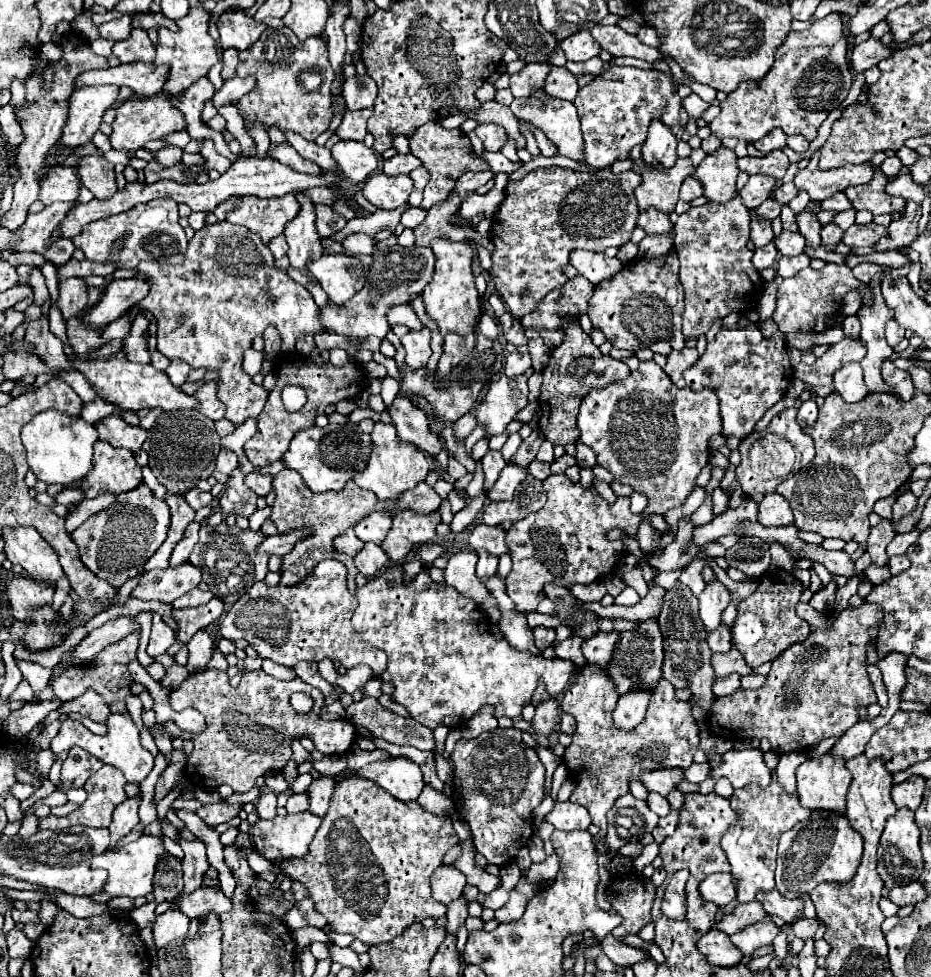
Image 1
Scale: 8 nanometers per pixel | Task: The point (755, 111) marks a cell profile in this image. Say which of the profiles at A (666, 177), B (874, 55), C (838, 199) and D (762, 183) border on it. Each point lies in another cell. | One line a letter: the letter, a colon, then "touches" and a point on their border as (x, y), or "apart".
A: apart
B: touches (849, 66)
C: apart
D: apart

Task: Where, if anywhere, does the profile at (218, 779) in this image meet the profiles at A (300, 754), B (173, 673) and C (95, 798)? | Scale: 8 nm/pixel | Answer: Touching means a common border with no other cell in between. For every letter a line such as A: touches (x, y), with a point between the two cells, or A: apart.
A: touches (291, 744)
B: touches (180, 683)
C: apart

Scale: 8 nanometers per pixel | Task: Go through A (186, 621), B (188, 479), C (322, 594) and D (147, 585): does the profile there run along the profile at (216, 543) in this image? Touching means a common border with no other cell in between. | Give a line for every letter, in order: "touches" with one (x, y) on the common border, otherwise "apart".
A: touches (220, 600)
B: apart
C: touches (244, 593)
D: touches (197, 567)

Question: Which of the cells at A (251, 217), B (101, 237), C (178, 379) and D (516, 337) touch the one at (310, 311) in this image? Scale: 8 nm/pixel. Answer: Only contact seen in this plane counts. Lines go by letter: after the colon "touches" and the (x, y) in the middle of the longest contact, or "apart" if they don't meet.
A: touches (250, 230)
B: touches (165, 264)
C: touches (182, 360)
D: apart

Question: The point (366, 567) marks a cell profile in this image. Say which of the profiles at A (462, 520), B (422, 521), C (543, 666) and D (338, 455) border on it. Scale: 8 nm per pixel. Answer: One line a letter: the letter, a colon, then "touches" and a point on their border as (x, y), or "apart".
A: apart
B: touches (386, 553)
C: touches (382, 571)
D: apart

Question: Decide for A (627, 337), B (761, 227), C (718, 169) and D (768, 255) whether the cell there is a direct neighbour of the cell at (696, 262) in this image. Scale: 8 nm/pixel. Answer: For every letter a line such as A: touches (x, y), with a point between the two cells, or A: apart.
A: touches (683, 294)
B: touches (749, 223)
C: touches (723, 202)
D: touches (753, 264)

